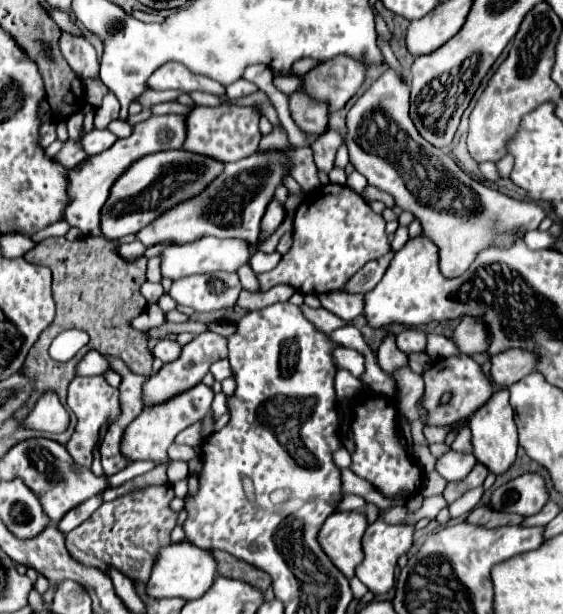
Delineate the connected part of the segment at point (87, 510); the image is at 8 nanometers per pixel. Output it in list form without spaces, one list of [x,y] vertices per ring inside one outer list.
[[[93,496],[91,500],[85,500],[83,504],[79,504],[79,508],[73,508],[71,512],[67,512],[67,516],[63,516],[63,520],[57,524],[57,528],[65,534],[71,532],[79,524],[83,524],[101,506],[101,502],[103,502],[101,496]]]

